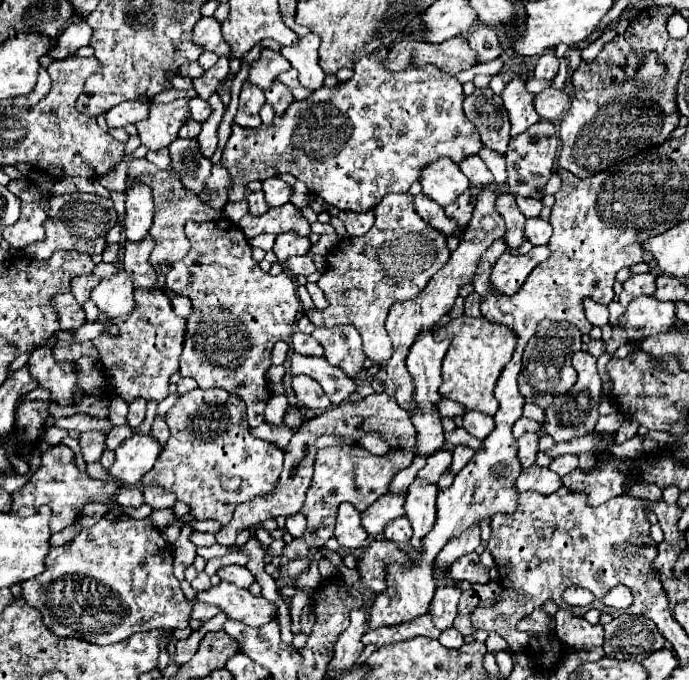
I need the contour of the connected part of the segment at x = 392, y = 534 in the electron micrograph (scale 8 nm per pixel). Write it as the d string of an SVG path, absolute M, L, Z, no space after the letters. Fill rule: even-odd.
M399 517L399 519L391 521L391 523L385 527L383 535L385 535L389 541L393 541L393 543L407 543L407 541L411 539L411 535L413 535L413 529L409 527L409 519L407 519L407 517Z

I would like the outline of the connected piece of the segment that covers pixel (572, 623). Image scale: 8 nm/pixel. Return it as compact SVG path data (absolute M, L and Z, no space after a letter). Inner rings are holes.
M571 611L555 613L555 635L567 649L595 649L603 645L603 627L577 619Z

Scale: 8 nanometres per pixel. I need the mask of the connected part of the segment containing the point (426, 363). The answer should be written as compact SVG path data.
M433 329L421 331L415 339L415 343L409 347L409 355L407 355L407 369L413 377L415 389L413 389L413 403L415 407L411 409L411 421L417 429L417 445L415 445L415 459L409 467L405 467L405 471L397 471L397 475L393 477L389 491L391 495L405 495L407 487L413 483L413 479L417 477L417 473L421 471L421 467L425 467L425 461L429 455L433 455L437 449L441 449L445 445L445 435L443 435L443 427L441 427L441 415L437 409L437 403L443 399L439 393L439 385L441 385L441 359L445 355L449 347L449 341L437 341L433 337Z

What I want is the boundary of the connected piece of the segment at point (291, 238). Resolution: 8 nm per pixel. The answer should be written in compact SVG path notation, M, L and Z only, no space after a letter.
M285 231L281 235L277 235L273 253L277 255L279 263L285 263L289 255L305 255L311 247L309 237L303 235L293 235L293 231Z

